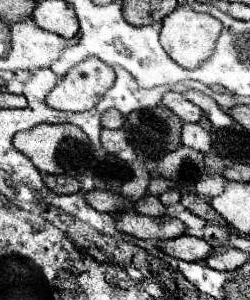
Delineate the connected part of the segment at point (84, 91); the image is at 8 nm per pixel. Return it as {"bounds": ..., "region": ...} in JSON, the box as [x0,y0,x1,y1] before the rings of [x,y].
{"bounds":[47,57,113,111],"region":[[[87,57],[53,87],[47,95],[47,105],[59,111],[87,111],[99,103],[113,83],[113,69],[97,57]]]}

